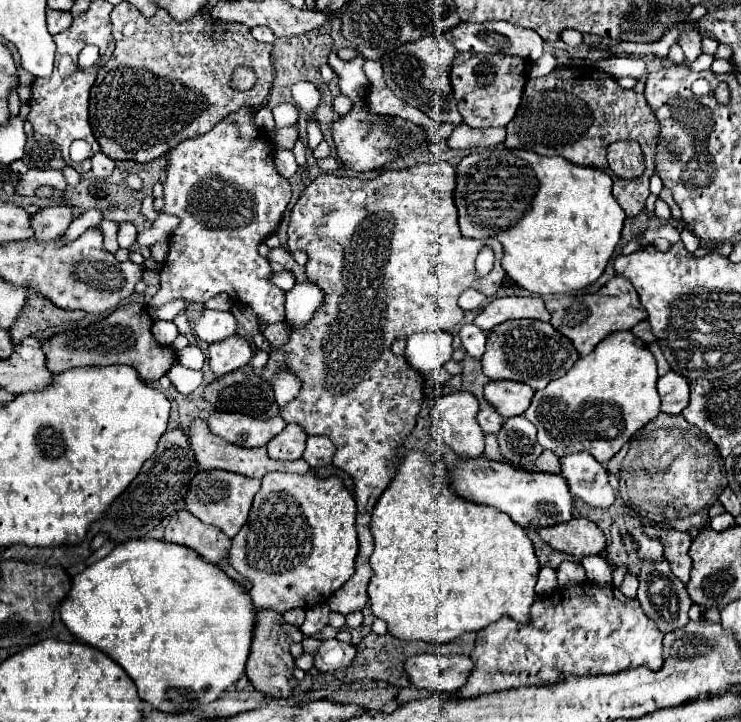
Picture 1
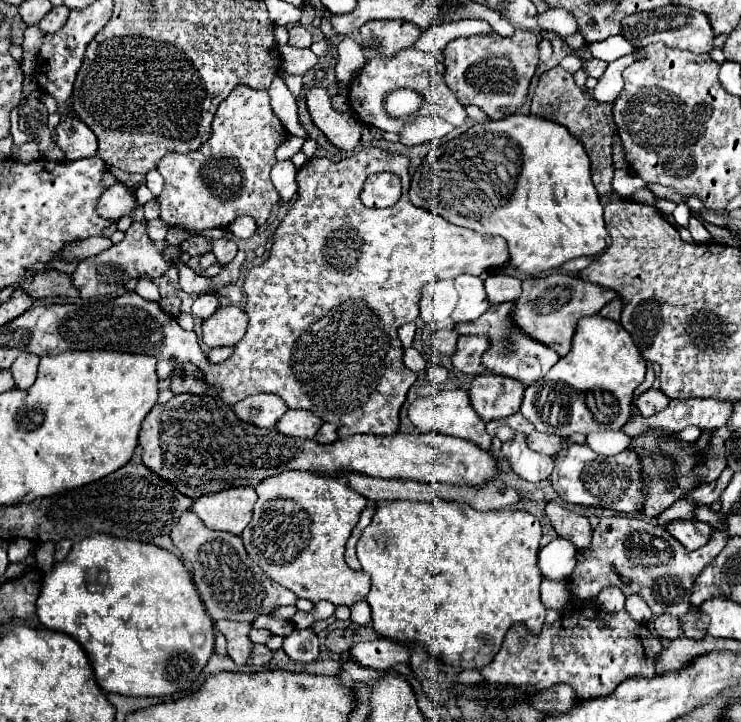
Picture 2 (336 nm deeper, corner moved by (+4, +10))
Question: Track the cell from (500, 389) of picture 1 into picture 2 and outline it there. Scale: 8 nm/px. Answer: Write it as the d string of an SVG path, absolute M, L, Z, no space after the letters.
M485 372L473 378L469 396L475 412L485 422L491 422L519 412L523 390L525 386L513 378Z

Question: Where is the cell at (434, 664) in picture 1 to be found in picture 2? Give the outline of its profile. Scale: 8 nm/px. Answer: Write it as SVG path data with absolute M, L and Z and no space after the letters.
M379 638L375 642L359 642L349 648L349 654L357 664L375 668L375 670L387 670L395 664L406 664L410 659L410 649L408 646Z

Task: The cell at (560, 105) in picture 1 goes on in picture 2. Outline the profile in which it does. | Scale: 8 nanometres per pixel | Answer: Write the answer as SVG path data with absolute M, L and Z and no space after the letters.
M555 66L555 68L539 74L537 88L531 98L531 112L565 126L583 144L583 148L591 160L591 176L593 176L593 184L595 184L597 192L609 194L613 172L615 172L613 160L611 160L611 140L613 140L613 132L615 132L611 104L601 104L601 102L593 100L593 96L589 92L583 92L575 86L575 80L567 70L563 70L561 66Z

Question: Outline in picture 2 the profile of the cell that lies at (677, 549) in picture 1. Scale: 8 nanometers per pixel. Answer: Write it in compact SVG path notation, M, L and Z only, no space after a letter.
M675 520L669 522L665 528L671 532L671 536L675 536L683 546L691 550L697 550L707 544L713 534L713 528L709 524L697 520Z

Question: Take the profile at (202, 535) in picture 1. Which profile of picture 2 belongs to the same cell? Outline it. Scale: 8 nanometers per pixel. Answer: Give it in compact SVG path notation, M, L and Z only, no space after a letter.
M185 512L179 518L171 532L171 540L175 548L181 550L183 560L189 564L197 592L213 620L225 618L237 622L253 622L257 616L269 614L279 606L295 604L297 600L291 590L269 580L267 574L257 564L253 564L239 536L209 530L205 524L201 524L195 512Z

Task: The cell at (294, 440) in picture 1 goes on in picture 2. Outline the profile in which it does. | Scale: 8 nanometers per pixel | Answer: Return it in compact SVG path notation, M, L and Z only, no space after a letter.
M287 410L277 422L279 432L295 438L313 438L321 428L323 420L309 410Z

